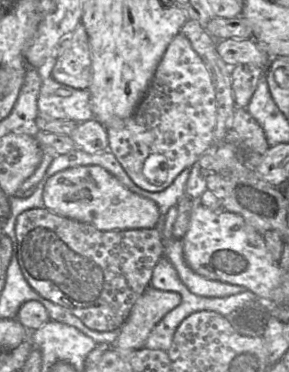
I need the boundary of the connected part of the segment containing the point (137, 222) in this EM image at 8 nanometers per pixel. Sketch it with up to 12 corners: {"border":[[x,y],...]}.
{"border":[[98,165],[60,171],[48,210],[99,230],[154,228],[160,211]]}

